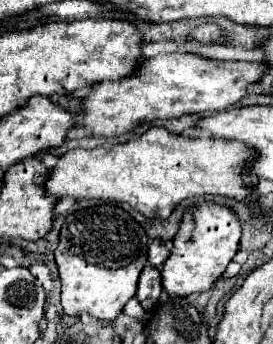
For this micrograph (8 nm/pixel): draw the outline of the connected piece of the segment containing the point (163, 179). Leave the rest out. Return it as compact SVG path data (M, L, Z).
M148 128L144 134L116 144L110 150L102 146L92 150L70 150L58 158L58 164L46 180L46 192L54 198L98 200L115 206L128 204L146 218L168 218L176 204L186 198L218 194L236 200L248 200L250 192L240 180L244 164L252 150L236 140L182 138L166 128Z

